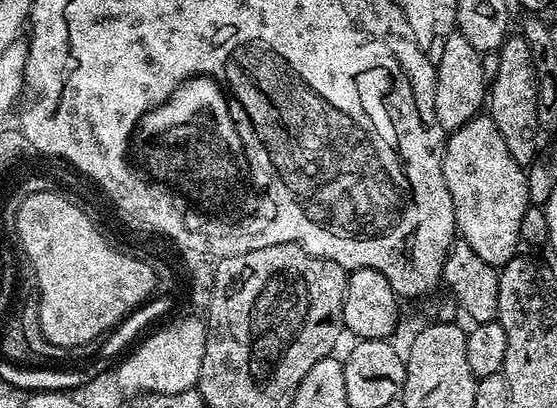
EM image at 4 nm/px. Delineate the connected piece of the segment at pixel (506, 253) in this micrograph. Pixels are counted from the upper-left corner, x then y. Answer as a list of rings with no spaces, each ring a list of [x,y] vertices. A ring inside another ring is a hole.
[[[475,116],[467,123],[463,123],[463,127],[448,134],[443,155],[443,179],[447,183],[447,191],[451,191],[457,232],[470,245],[472,251],[491,266],[503,266],[512,257],[518,256],[517,244],[521,245],[523,241],[520,224],[523,223],[524,213],[531,206],[525,173],[526,170],[522,165],[511,159],[511,151],[507,151],[507,143],[503,143],[503,135],[499,135],[492,117]]]

